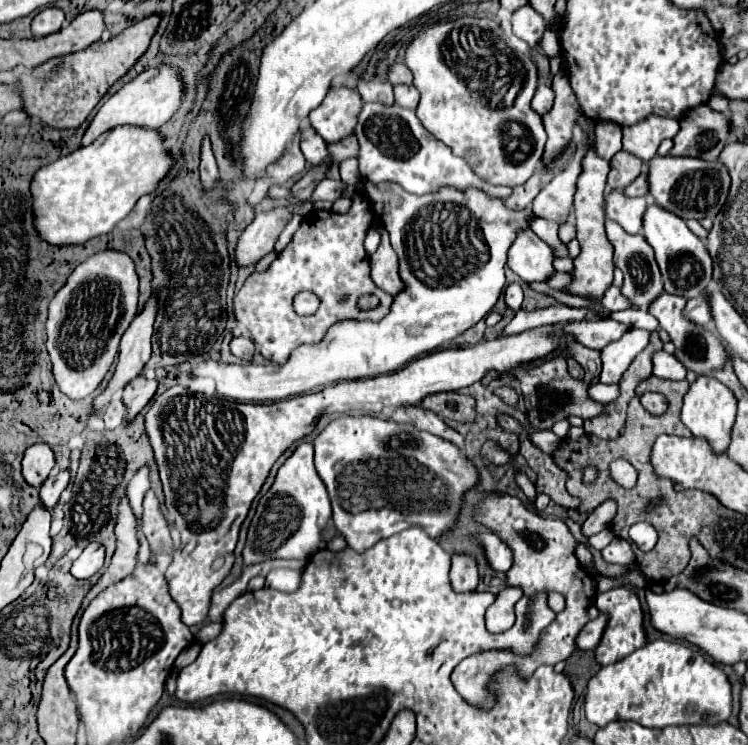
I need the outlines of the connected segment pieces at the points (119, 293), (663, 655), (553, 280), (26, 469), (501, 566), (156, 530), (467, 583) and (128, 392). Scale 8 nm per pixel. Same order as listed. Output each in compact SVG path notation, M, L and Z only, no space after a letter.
M104 250L88 260L84 260L68 278L66 286L60 288L54 296L54 300L48 306L48 320L46 320L46 332L48 332L48 354L54 364L54 378L58 388L72 400L82 400L90 396L96 386L104 380L108 368L112 366L118 344L126 328L130 326L132 318L138 312L138 274L134 270L134 262L126 252L118 250Z
M654 640L648 646L632 652L630 656L602 666L588 682L586 692L586 718L596 726L606 726L612 720L634 720L646 728L666 728L666 726L686 726L686 724L706 724L718 726L728 722L732 714L732 684L728 676L696 648L688 648L680 642Z
M555 271L552 277L547 281L547 284L558 291L564 292L566 286L570 284L572 277L568 273Z
M34 444L22 460L22 476L30 486L40 486L54 468L54 452L48 444Z
M480 534L478 540L484 544L486 548L486 556L488 562L494 570L500 572L508 572L512 566L512 550L506 548L506 544L502 540L496 538L496 534Z
M152 490L144 494L144 504L142 504L142 532L150 544L152 554L164 554L172 552L172 540L170 540L170 530L168 522L162 514L160 502Z
M454 554L452 568L450 568L452 588L456 592L470 592L478 586L478 564L474 556L468 554Z
M138 376L124 388L122 402L128 412L126 422L132 422L136 418L136 414L150 402L154 392L156 392L156 380L146 380L144 376Z

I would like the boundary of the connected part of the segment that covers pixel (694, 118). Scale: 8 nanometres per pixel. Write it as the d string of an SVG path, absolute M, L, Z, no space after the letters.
M702 104L694 110L688 110L680 118L680 132L674 138L674 148L670 150L672 156L698 156L704 160L716 160L722 148L730 138L730 122L726 122L726 114L712 110L708 104Z

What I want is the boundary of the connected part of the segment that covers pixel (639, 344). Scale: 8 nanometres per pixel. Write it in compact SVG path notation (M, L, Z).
M643 329L629 330L620 340L610 342L600 352L604 364L600 380L606 384L616 384L620 376L626 372L626 368L632 364L632 358L636 358L648 344L650 344L650 332Z

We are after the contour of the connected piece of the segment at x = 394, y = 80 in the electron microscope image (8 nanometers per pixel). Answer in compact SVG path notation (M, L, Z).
M392 64L388 68L388 82L390 84L412 84L412 72L406 70L404 64Z

